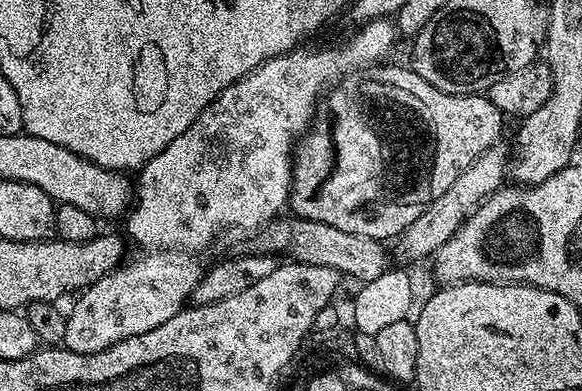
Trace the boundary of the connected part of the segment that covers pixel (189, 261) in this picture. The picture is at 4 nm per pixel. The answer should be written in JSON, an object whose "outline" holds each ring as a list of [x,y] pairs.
{"outline":[[[387,18],[365,21],[357,29],[360,30],[350,34],[341,45],[297,47],[262,63],[219,93],[174,143],[145,160],[138,173],[140,182],[134,185],[134,200],[126,213],[127,240],[136,241],[140,254],[133,261],[125,260],[75,298],[72,313],[67,314],[63,348],[75,353],[97,353],[122,339],[146,335],[146,331],[162,327],[166,319],[174,319],[174,315],[185,308],[194,287],[198,287],[206,272],[205,266],[200,266],[200,256],[223,233],[231,229],[256,231],[281,216],[280,208],[283,205],[285,208],[290,201],[294,142],[298,135],[308,132],[318,102],[345,71],[377,64],[387,58],[384,56],[396,40],[395,26]]]}

